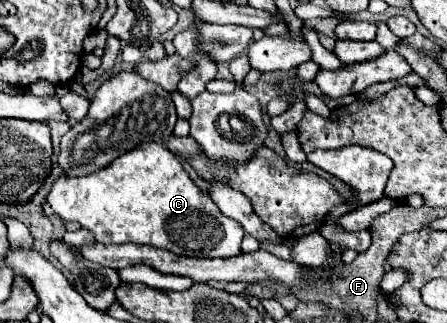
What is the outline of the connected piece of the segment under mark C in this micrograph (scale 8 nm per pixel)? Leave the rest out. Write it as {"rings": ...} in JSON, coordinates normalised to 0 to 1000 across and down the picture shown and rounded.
{"rings":[[[315,446],[266,489],[244,514],[204,533],[195,545],[136,545],[105,613],[110,638],[136,681],[172,681],[186,706],[199,706],[213,724],[213,743],[226,755],[333,755],[369,768],[400,793],[445,793],[445,799],[517,799],[539,786],[544,706],[535,687],[494,663],[485,632],[468,601],[450,594],[436,563],[423,551],[414,520],[365,446]]]}

